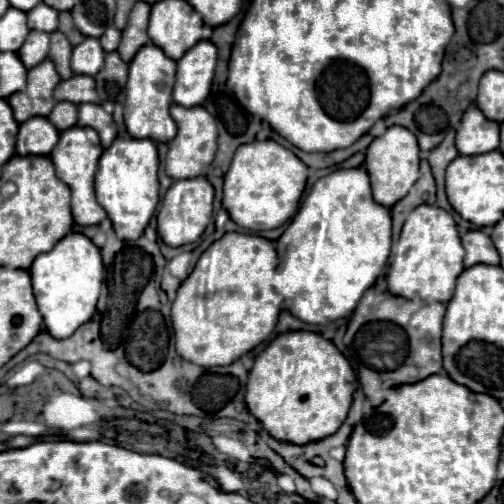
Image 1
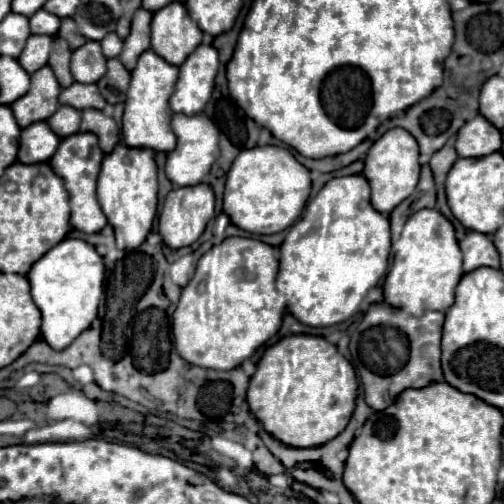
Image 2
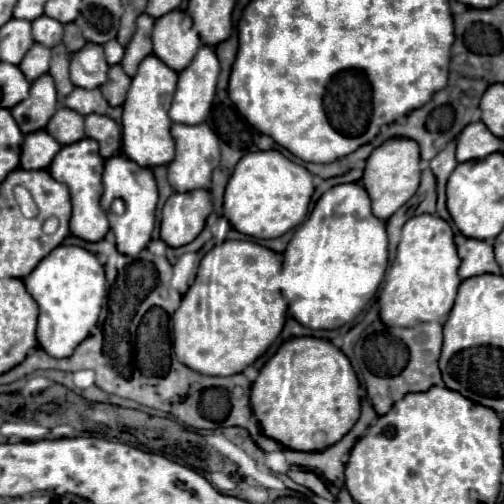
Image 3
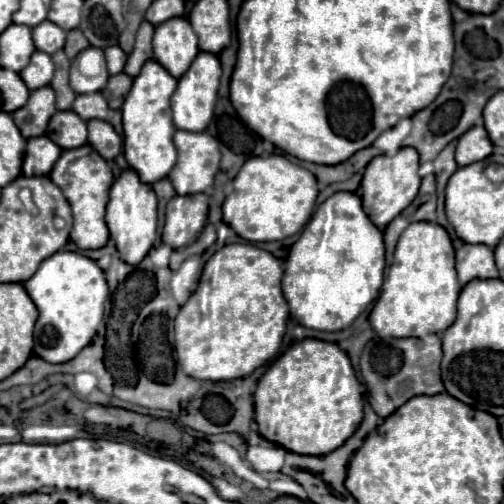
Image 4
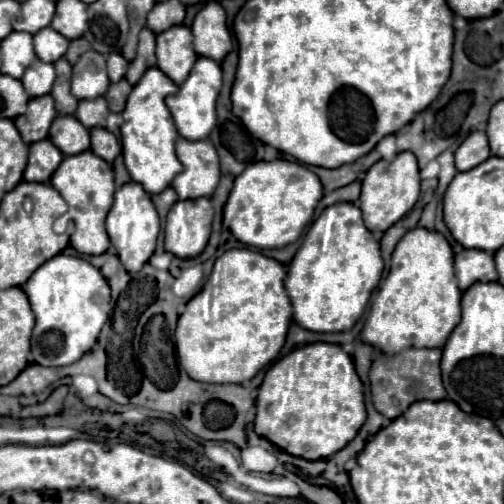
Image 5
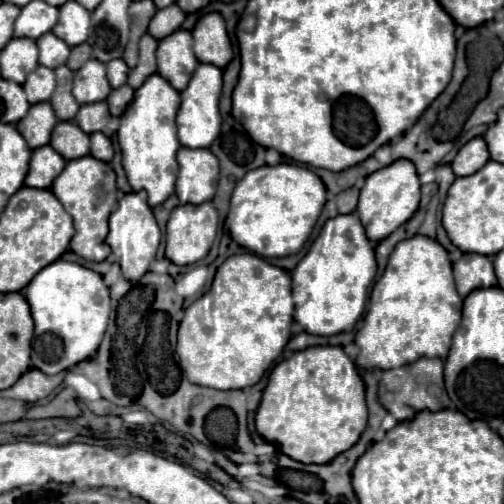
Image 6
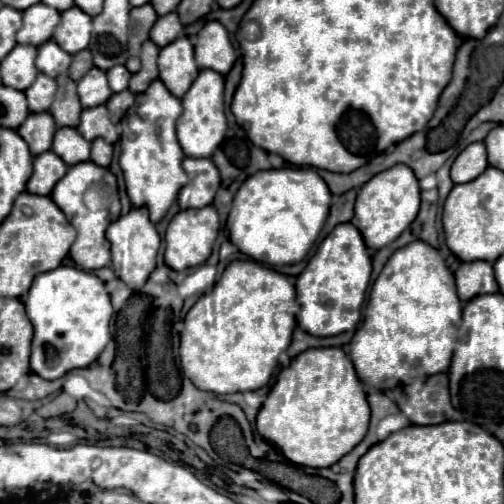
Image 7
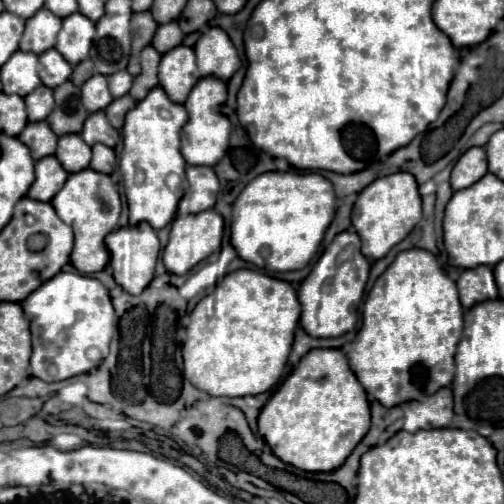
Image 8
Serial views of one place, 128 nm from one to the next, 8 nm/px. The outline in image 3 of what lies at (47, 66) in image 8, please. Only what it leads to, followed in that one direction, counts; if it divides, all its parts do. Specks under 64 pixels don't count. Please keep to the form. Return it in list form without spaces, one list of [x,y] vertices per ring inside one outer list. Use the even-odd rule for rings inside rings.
[[[40,16],[40,20],[32,22],[32,36],[34,42],[44,44],[46,48],[54,48],[56,44],[62,42],[62,24],[58,20],[52,20],[48,16]]]

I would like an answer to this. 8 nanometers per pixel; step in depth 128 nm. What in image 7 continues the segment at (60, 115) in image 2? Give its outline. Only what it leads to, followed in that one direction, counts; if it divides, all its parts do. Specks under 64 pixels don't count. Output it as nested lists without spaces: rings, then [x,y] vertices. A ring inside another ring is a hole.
[[[60,128],[56,132],[56,140],[52,144],[52,150],[68,166],[86,162],[90,158],[90,142],[84,140],[76,128]]]

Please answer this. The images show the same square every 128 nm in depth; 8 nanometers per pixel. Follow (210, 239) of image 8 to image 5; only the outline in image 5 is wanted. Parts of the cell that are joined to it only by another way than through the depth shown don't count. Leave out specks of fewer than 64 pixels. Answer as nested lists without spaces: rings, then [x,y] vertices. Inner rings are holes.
[[[208,198],[178,200],[166,216],[166,252],[184,260],[200,256],[212,232],[212,218],[214,208]]]

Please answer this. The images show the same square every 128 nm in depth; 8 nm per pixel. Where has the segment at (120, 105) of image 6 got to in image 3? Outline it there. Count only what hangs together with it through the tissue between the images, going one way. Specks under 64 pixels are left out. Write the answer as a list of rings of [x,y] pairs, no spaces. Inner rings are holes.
[[[118,64],[110,66],[108,82],[100,86],[100,90],[104,92],[104,98],[108,100],[108,104],[110,106],[122,106],[128,88],[130,88],[130,78],[124,74],[124,70]]]

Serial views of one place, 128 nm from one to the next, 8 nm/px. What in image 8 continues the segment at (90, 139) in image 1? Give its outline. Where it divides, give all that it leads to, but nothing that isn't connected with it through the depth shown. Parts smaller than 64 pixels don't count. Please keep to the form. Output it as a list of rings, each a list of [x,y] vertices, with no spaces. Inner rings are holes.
[[[92,168],[70,174],[64,188],[52,198],[52,206],[56,214],[74,230],[74,250],[72,250],[74,268],[80,274],[94,274],[104,270],[110,260],[110,252],[104,244],[104,238],[108,232],[116,228],[120,216],[120,194],[110,176],[100,174]]]

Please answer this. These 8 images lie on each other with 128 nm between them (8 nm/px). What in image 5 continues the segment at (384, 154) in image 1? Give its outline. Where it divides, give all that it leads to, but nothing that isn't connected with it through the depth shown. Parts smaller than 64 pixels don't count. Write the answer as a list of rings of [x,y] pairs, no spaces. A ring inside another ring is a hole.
[[[400,152],[392,162],[376,162],[362,180],[362,194],[358,200],[358,208],[362,210],[362,218],[366,228],[372,234],[382,234],[390,226],[394,226],[406,212],[412,210],[420,196],[420,174],[418,162],[412,152]]]

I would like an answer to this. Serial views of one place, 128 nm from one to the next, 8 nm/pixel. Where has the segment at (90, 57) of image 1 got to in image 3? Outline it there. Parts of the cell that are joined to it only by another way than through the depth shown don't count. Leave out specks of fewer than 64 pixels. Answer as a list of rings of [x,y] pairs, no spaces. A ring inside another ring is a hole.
[[[78,54],[72,58],[72,64],[70,64],[70,76],[72,76],[72,84],[78,86],[78,88],[98,88],[106,82],[106,72],[108,72],[108,64],[100,64],[98,72],[90,74],[82,68],[80,64],[80,58]]]

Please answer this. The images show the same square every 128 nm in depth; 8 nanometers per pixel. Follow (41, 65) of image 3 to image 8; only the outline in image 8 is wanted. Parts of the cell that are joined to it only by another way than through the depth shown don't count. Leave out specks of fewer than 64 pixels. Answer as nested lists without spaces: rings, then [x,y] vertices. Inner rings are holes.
[[[38,86],[32,94],[28,94],[26,98],[26,112],[28,112],[28,120],[30,122],[40,122],[46,120],[48,114],[54,108],[54,96],[50,88]]]

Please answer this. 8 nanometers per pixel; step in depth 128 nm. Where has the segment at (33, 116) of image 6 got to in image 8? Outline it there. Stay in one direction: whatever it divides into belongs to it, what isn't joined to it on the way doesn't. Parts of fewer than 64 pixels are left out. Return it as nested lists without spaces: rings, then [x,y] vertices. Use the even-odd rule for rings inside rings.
[[[40,122],[40,124],[28,124],[24,132],[18,136],[18,140],[30,148],[34,160],[40,160],[56,152],[58,136],[48,128],[48,122]]]

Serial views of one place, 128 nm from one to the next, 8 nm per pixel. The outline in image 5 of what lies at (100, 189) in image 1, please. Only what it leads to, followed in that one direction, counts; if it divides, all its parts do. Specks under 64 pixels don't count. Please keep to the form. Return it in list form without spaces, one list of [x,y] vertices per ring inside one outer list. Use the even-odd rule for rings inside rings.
[[[128,182],[120,190],[116,190],[114,204],[106,218],[106,230],[108,230],[112,251],[120,258],[122,266],[128,272],[138,272],[154,254],[158,232],[160,232],[160,220],[150,194],[140,184]]]

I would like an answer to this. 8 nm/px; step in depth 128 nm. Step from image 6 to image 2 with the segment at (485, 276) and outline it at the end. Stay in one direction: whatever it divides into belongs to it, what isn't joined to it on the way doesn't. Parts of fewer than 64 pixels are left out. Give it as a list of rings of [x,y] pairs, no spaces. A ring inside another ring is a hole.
[[[466,232],[466,238],[460,242],[460,250],[464,254],[464,272],[472,272],[480,266],[500,268],[498,252],[486,234]]]

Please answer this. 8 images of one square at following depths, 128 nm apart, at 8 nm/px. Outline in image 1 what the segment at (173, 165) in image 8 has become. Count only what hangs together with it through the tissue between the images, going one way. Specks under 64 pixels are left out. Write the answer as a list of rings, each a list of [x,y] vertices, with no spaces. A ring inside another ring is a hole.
[[[146,44],[134,56],[130,64],[130,74],[126,82],[126,130],[132,138],[150,138],[154,142],[170,142],[176,136],[176,124],[170,116],[172,104],[172,84],[176,74],[176,62],[154,44]]]

